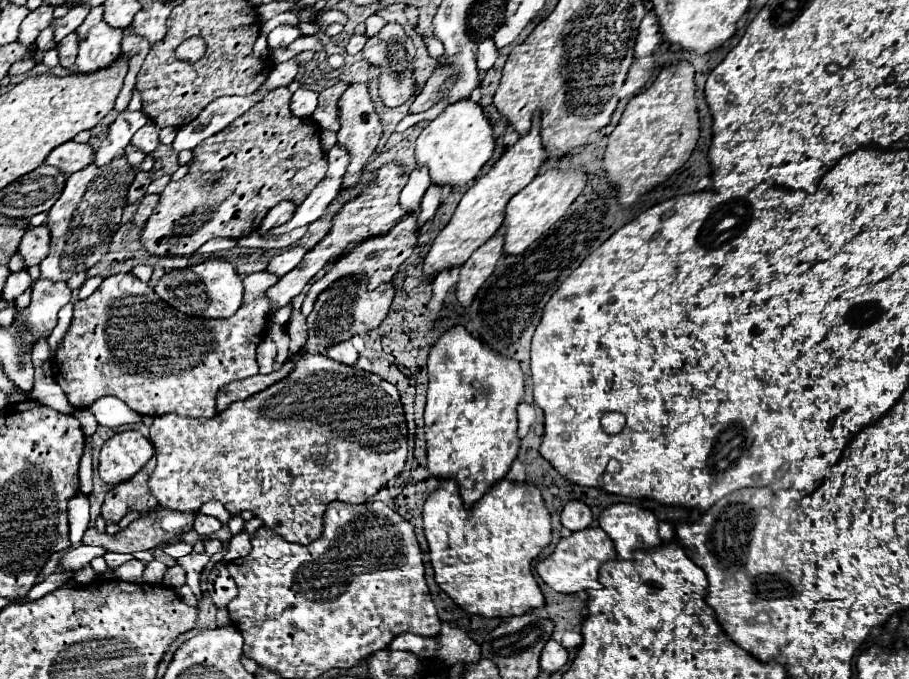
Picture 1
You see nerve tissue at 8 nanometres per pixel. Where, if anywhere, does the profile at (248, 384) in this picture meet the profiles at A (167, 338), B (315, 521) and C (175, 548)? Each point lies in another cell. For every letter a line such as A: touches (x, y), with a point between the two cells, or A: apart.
A: touches (227, 385)
B: touches (259, 391)
C: apart

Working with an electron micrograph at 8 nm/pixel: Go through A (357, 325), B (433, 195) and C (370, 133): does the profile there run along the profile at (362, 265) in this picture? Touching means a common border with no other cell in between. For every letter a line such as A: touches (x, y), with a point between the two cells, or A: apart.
A: touches (346, 276)
B: touches (417, 219)
C: apart

